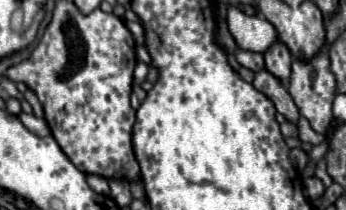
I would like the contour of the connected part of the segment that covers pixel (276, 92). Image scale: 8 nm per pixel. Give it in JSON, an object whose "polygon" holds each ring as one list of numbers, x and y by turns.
{"polygon":[[262,70,262,72,256,74,256,80,254,80,252,84,254,84,256,90,264,92,264,94,274,102,274,106,276,106,276,110,278,110,280,114,284,114,284,116,286,116,290,122,294,122,294,124,298,122,298,118,300,118,298,108,296,108,294,100,290,98,288,88,286,88,278,78,274,78,268,70]]}

